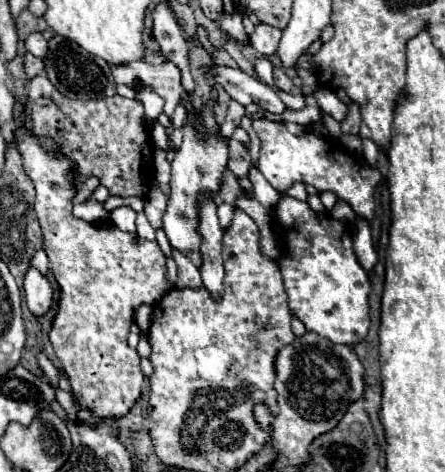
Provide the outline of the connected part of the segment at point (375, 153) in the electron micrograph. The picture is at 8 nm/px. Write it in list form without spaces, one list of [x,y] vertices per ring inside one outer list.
[[[362,139],[362,146],[366,163],[371,167],[377,167],[379,160],[381,160],[381,152],[379,152],[377,144],[371,142],[370,139]]]

